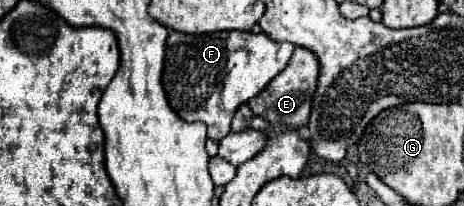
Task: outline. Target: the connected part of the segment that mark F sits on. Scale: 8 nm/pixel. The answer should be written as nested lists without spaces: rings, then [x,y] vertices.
[[[170,32],[166,40],[162,86],[170,108],[184,122],[204,122],[208,126],[208,138],[220,140],[230,132],[230,120],[238,106],[258,96],[268,82],[282,72],[292,52],[294,46],[290,42],[274,42],[262,32]]]

